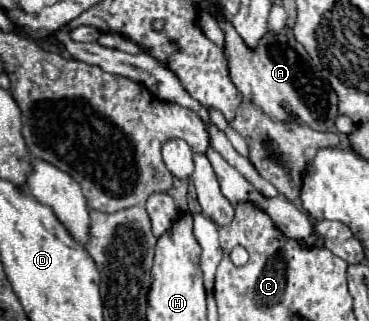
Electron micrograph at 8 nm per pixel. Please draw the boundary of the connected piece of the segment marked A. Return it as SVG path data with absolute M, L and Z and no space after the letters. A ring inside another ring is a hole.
M218 17L218 23L226 33L224 53L230 65L230 77L246 99L250 99L274 121L300 123L312 127L314 131L332 129L338 117L338 97L330 83L322 79L320 71L312 67L312 59L306 49L290 33L266 33L256 49L248 49L224 17ZM284 103L290 109L284 109Z

